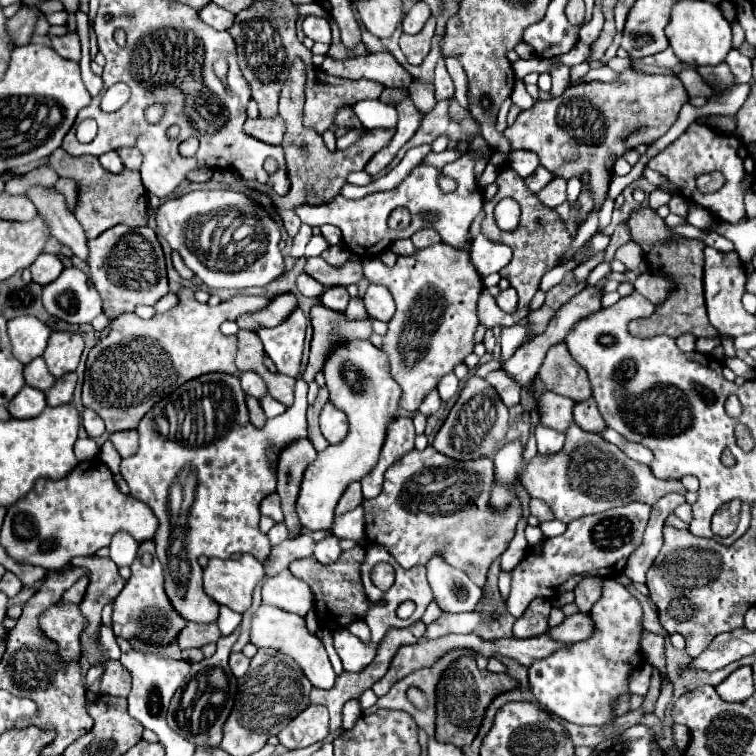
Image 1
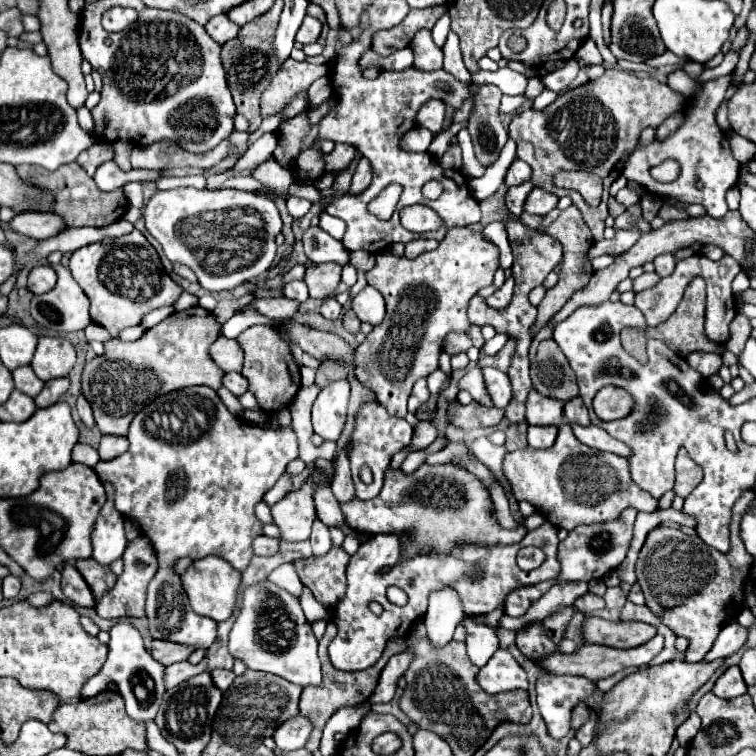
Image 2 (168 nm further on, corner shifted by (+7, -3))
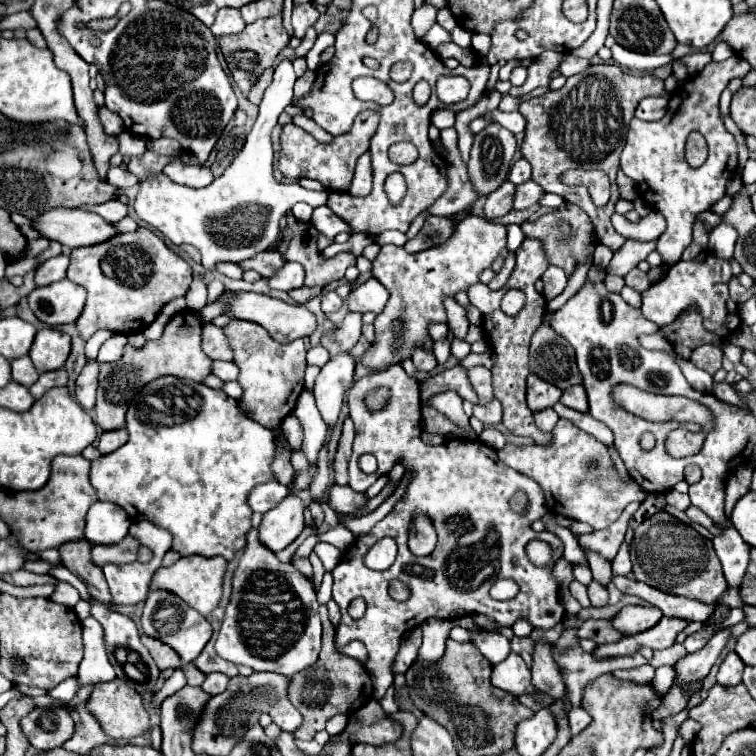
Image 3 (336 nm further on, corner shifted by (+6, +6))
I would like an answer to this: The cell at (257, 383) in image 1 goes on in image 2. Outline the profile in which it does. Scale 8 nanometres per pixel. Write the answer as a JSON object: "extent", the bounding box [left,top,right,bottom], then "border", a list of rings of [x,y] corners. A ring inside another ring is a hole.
{"extent":[224,373,248,397],"border":[[[226,373],[224,375],[224,387],[240,397],[240,395],[244,395],[248,391],[248,381],[240,373]]]}

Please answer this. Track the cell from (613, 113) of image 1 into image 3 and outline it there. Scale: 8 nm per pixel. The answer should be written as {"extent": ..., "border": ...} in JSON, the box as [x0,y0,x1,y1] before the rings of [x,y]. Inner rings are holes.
{"extent":[519,64,669,252],"border":[[[597,64],[589,66],[585,72],[567,78],[567,84],[553,92],[549,90],[541,98],[533,98],[523,102],[519,112],[527,118],[525,140],[521,144],[521,154],[533,166],[533,182],[537,182],[545,192],[559,194],[565,202],[577,204],[593,222],[597,238],[601,244],[609,246],[617,252],[625,238],[615,232],[611,226],[611,214],[615,212],[615,204],[619,200],[619,190],[615,184],[615,174],[619,170],[619,154],[625,144],[625,132],[633,118],[633,112],[645,96],[669,96],[665,92],[663,80],[653,78],[649,74],[635,76],[623,72],[619,66]],[[571,168],[599,168],[607,170],[611,180],[611,200],[605,208],[597,208],[587,196],[585,188],[567,186],[561,182],[561,174]]]}

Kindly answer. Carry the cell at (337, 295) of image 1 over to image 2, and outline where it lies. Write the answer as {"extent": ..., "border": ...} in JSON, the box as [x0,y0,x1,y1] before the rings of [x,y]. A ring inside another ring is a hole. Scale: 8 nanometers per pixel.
{"extent":[320,297,342,319],"border":[[[328,297],[328,299],[324,299],[324,303],[322,303],[322,307],[320,307],[320,313],[322,313],[326,319],[336,319],[336,317],[340,317],[340,313],[342,313],[342,305],[340,305],[334,297]]]}

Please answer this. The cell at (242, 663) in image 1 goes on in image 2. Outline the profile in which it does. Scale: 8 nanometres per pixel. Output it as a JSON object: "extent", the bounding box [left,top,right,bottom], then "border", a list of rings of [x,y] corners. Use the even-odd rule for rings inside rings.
{"extent":[210,669,236,691],"border":[[[214,669],[210,675],[212,675],[212,679],[214,679],[214,685],[216,685],[218,689],[222,689],[222,691],[226,691],[226,689],[232,685],[232,681],[236,679],[234,671],[228,671],[228,669]]]}

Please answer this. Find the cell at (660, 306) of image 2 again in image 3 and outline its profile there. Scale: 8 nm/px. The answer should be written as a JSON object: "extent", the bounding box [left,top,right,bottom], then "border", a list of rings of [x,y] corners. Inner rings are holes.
{"extent":[641,252,739,338],"border":[[[701,252],[691,262],[681,260],[681,262],[673,264],[665,272],[665,276],[655,282],[655,286],[651,284],[651,288],[643,292],[641,312],[647,320],[651,320],[659,328],[663,328],[663,326],[675,322],[687,310],[695,308],[695,310],[699,310],[699,314],[703,318],[703,326],[709,332],[713,332],[721,338],[729,338],[729,334],[733,334],[739,328],[737,304],[729,298],[729,290],[727,290],[731,276],[733,274],[731,274],[731,266],[727,260],[717,258],[711,252]]]}

